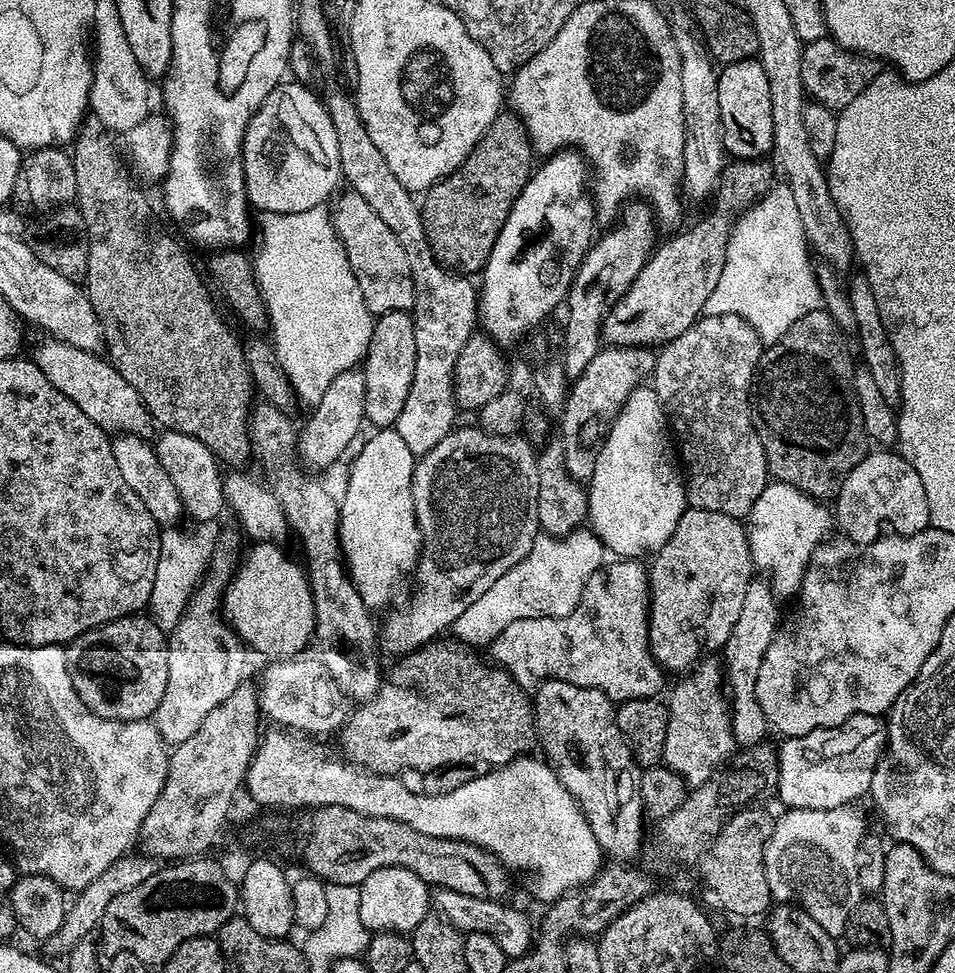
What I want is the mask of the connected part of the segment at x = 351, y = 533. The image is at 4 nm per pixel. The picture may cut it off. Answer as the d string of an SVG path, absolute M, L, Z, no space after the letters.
M389 426L373 431L373 436L365 442L360 448L360 453L356 456L356 461L352 464L352 469L348 472L348 485L344 488L344 500L339 501L340 506L340 550L346 561L348 574L352 578L352 583L356 585L358 594L362 598L362 602L369 610L377 610L376 608L384 608L387 604L392 604L404 592L404 579L413 575L416 567L416 561L420 558L420 527L416 524L416 503L412 497L412 479L414 478L414 470L416 469L417 457L413 456L410 446L406 446L406 442L402 442L402 438L396 433L395 427Z

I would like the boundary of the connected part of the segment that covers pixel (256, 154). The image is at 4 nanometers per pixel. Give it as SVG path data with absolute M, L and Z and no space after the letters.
M304 82L280 83L277 88L270 90L270 94L266 98L266 102L262 102L262 106L252 115L252 120L248 124L248 129L244 135L244 188L248 192L248 202L253 209L260 208L261 213L265 212L281 212L282 214L294 214L302 210L310 210L311 208L319 208L325 203L324 199L335 190L341 187L342 177L340 175L340 159L338 158L338 134L334 134L334 122L330 122L330 114L326 107L325 101L320 100L314 93L308 89L309 85Z

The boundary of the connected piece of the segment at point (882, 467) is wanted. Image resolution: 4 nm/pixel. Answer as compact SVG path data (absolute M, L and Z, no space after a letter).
M872 450L868 455L846 474L846 482L842 482L842 490L834 501L834 524L841 528L843 535L855 544L869 544L885 534L909 536L918 534L931 525L930 506L926 506L926 490L922 490L922 478L918 478L918 470L906 462L906 458L896 450Z

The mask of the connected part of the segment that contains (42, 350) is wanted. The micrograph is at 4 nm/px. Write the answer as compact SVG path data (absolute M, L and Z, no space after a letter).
M53 338L45 340L45 344L38 345L33 352L30 352L30 359L38 366L38 370L42 370L42 374L46 374L46 378L50 378L50 386L54 386L54 390L62 390L62 394L66 394L66 398L70 398L70 402L74 402L74 406L78 406L78 410L82 410L82 414L90 418L90 422L94 422L109 434L131 434L143 438L149 435L147 433L148 424L150 425L148 407L142 402L138 390L134 390L134 386L130 386L130 382L126 382L126 378L118 374L118 370L112 363L101 358L97 353L78 349L64 341Z

